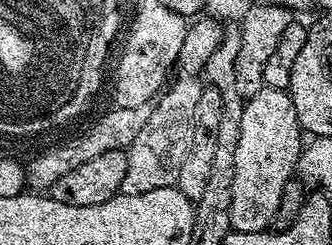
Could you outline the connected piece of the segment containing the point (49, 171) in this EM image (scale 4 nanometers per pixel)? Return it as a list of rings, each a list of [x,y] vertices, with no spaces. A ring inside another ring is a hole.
[[[110,108],[110,111],[91,128],[87,134],[82,134],[79,138],[70,138],[67,142],[62,142],[59,146],[50,146],[47,150],[42,150],[31,162],[25,163],[26,185],[31,191],[46,192],[60,176],[72,172],[72,168],[77,168],[79,164],[84,164],[92,160],[92,156],[100,156],[100,152],[108,150],[126,150],[136,140],[136,132],[144,128],[147,111],[143,108]]]

